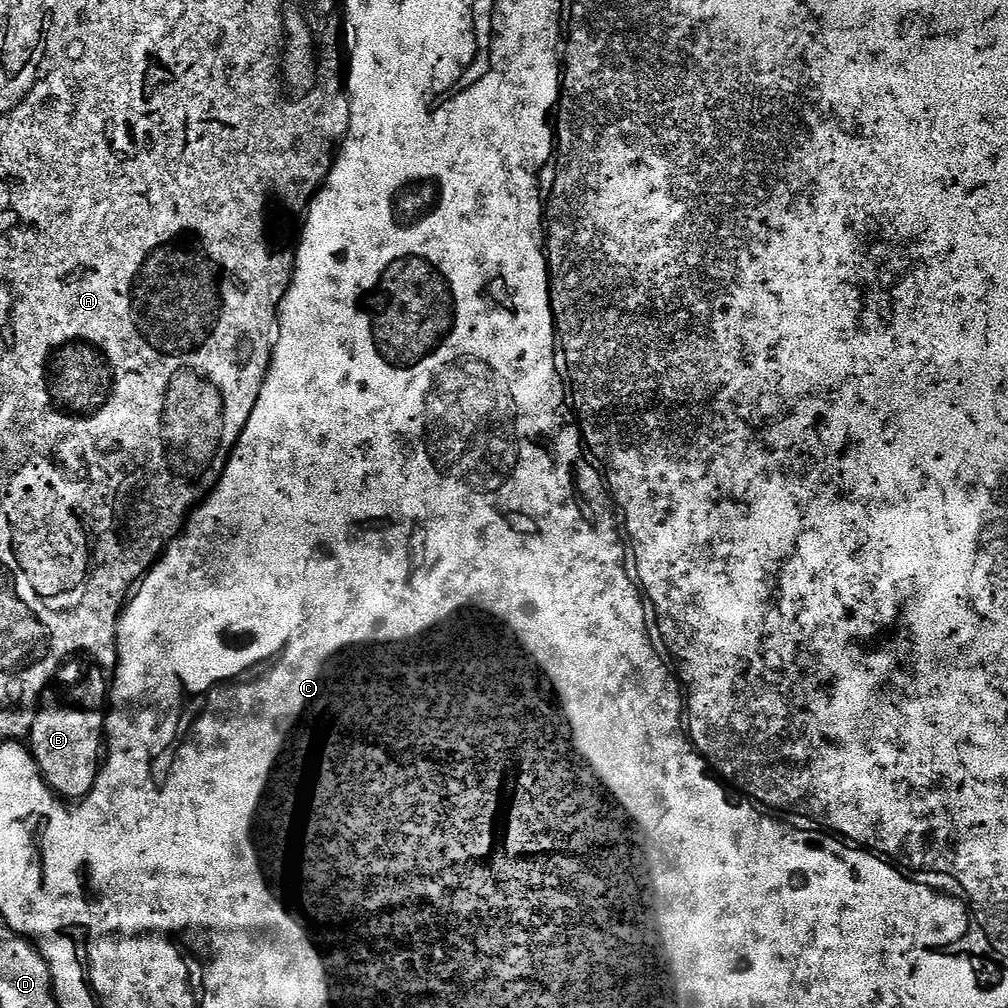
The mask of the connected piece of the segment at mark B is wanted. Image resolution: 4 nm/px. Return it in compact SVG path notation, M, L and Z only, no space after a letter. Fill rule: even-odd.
M92 666L65 696L50 700L36 709L30 751L44 775L44 781L57 796L68 802L83 800L90 794L96 775L100 773L102 749L106 744L104 721L110 704L109 677L105 669Z

